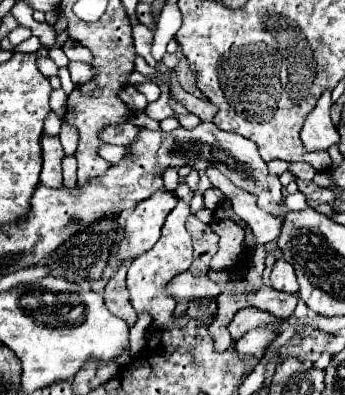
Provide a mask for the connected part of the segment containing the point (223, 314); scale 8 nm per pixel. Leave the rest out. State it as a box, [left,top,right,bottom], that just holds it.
[210,279,298,351]

